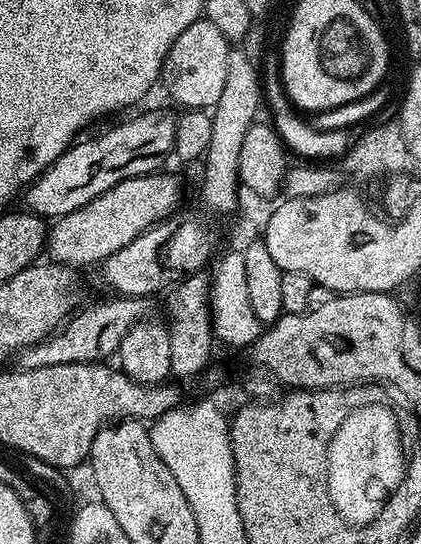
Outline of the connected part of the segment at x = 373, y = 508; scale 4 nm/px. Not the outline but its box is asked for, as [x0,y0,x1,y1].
[327,404,405,522]

